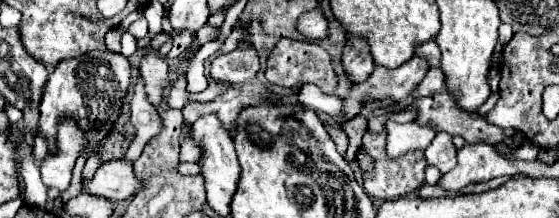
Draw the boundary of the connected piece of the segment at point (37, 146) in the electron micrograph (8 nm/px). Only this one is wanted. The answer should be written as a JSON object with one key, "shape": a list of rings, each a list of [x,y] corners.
{"shape":[[[36,134],[36,138],[34,138],[34,150],[32,150],[32,154],[34,154],[34,160],[36,160],[36,162],[42,162],[42,160],[46,158],[48,150],[46,150],[46,140],[42,138],[42,134]]]}

